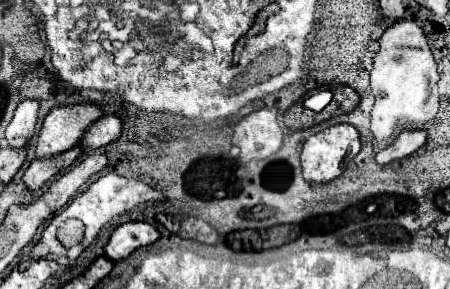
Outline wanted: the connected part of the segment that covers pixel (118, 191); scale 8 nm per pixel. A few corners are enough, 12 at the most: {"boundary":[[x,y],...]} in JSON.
{"boundary":[[105,173],[56,215],[40,242],[59,242],[65,219],[85,237],[133,205],[161,199],[143,181]]}

